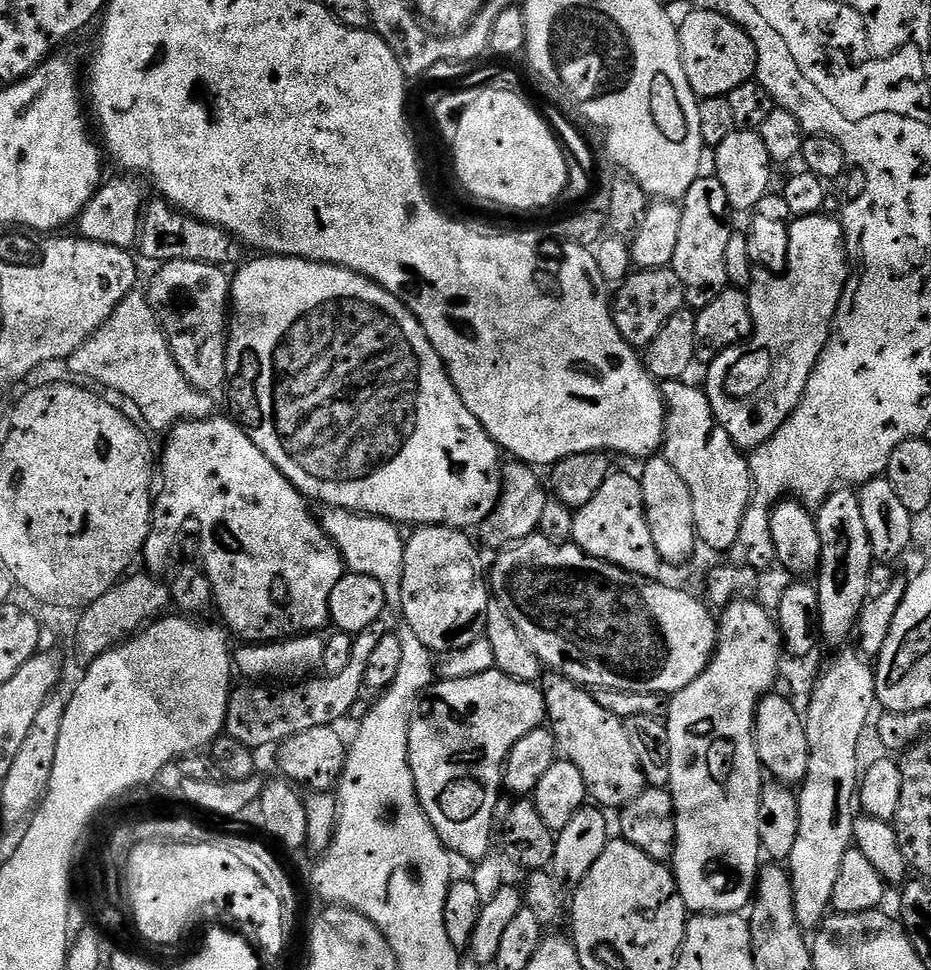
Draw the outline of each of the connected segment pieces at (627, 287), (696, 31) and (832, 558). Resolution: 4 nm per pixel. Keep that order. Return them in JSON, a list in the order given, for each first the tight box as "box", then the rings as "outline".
[{"box":[611,266,685,350],"outline":[[[670,266],[645,268],[633,273],[621,282],[617,292],[615,289],[611,301],[612,317],[618,326],[618,334],[622,334],[625,342],[637,350],[643,350],[654,338],[658,338],[658,330],[662,330],[662,326],[666,326],[666,322],[670,322],[670,318],[685,307],[684,287]]]},{"box":[678,10,756,96],"outline":[[[692,10],[692,13],[678,24],[680,34],[680,57],[690,78],[690,86],[697,96],[729,96],[738,86],[756,75],[756,47],[746,33],[730,18],[713,12]]]},{"box":[814,486,874,646],"outline":[[[841,486],[831,492],[815,509],[814,515],[822,542],[820,570],[815,581],[820,607],[820,634],[825,641],[828,639],[832,644],[840,644],[836,646],[844,646],[855,633],[862,606],[869,600],[866,578],[870,578],[874,563],[870,534],[866,534],[860,497],[851,487]]]}]

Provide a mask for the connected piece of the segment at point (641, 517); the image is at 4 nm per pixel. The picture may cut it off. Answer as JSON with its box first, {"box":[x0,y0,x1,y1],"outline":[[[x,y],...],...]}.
{"box":[570,471,662,577],"outline":[[[613,471],[604,479],[602,486],[598,486],[598,494],[594,494],[594,498],[590,498],[590,502],[586,502],[586,506],[575,509],[574,513],[573,532],[570,540],[577,548],[581,548],[586,554],[604,560],[616,568],[633,572],[636,576],[659,577],[662,561],[658,550],[654,550],[654,538],[650,538],[650,526],[646,522],[646,514],[644,513],[642,486],[633,473],[631,476],[628,472]]]}

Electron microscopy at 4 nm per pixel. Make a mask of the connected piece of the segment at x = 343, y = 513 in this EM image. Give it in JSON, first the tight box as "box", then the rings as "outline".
{"box":[322,508,406,605],"outline":[[[351,508],[323,509],[322,523],[324,533],[334,542],[344,560],[348,572],[366,574],[376,582],[382,582],[382,590],[386,594],[388,604],[399,605],[402,590],[402,574],[404,573],[404,545],[406,536],[393,521],[384,520],[380,516],[370,516],[352,511]]]}

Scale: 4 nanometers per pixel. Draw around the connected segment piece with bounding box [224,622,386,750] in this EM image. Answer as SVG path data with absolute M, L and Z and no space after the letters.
M377 622L355 633L354 650L350 650L350 662L346 662L342 674L324 674L321 680L308 678L293 683L296 684L293 688L272 688L276 686L261 686L256 682L245 683L245 688L233 687L224 719L227 735L253 750L271 749L294 734L302 734L302 730L314 730L314 726L332 726L337 723L335 720L344 720L365 691L368 659L378 646L378 641L386 634L386 628L382 625Z

